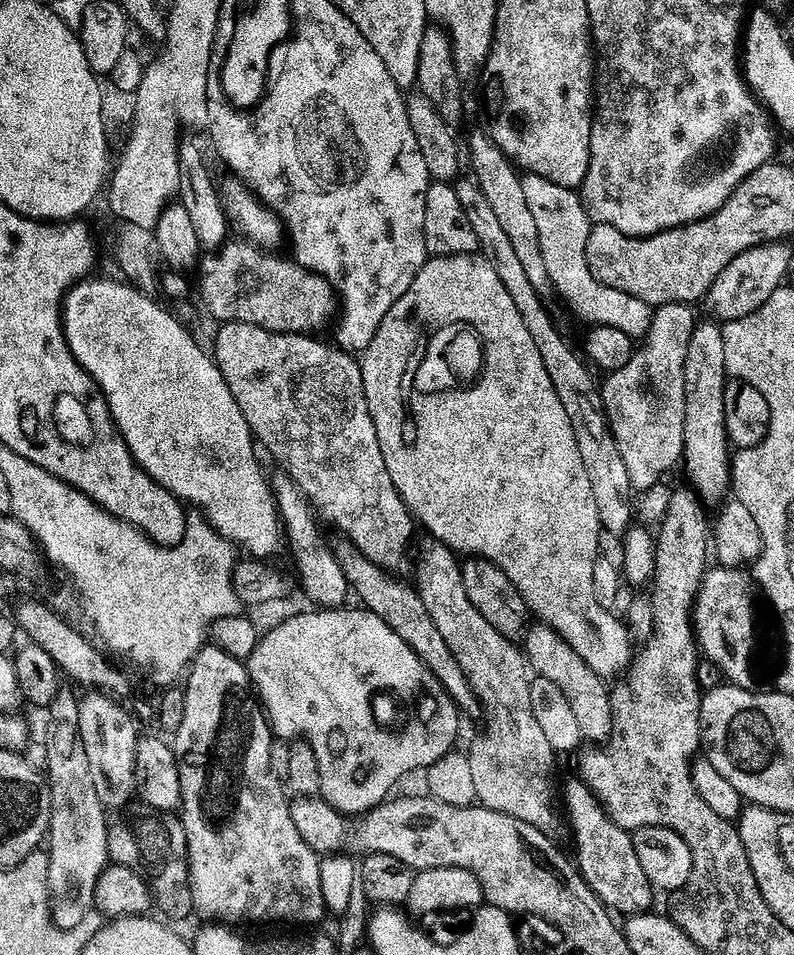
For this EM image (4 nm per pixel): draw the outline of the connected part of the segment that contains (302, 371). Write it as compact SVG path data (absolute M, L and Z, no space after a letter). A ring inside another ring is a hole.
M228 322L223 325L224 328L216 336L216 352L214 351L215 359L218 361L221 371L224 373L225 379L232 387L232 393L236 395L236 399L240 401L241 408L244 409L245 416L248 417L248 423L252 425L252 431L257 437L265 436L268 440L273 440L278 447L284 451L286 466L293 474L293 478L300 484L301 490L314 505L315 511L321 517L323 515L336 528L341 528L348 535L348 540L353 544L355 551L361 555L365 555L372 562L379 562L382 556L394 556L394 574L399 573L401 568L398 567L398 562L406 562L406 557L403 554L398 554L398 544L407 544L406 538L414 538L414 518L406 518L406 514L410 510L402 510L405 502L398 502L400 492L394 486L390 470L386 466L386 458L382 454L382 446L378 438L378 430L374 426L374 418L370 414L370 406L366 398L366 386L364 385L364 370L359 359L356 360L352 356L347 356L344 352L339 352L336 348L331 348L330 345L324 344L320 348L320 344L316 340L308 340L304 344L304 352L300 348L288 348L289 337L284 334L269 332L267 328L261 328L255 324L247 322ZM368 508L374 508L372 512L372 520L376 520L376 524L384 524L384 552L382 556L376 556L378 552L378 534L368 534L368 520L370 520L370 512Z

